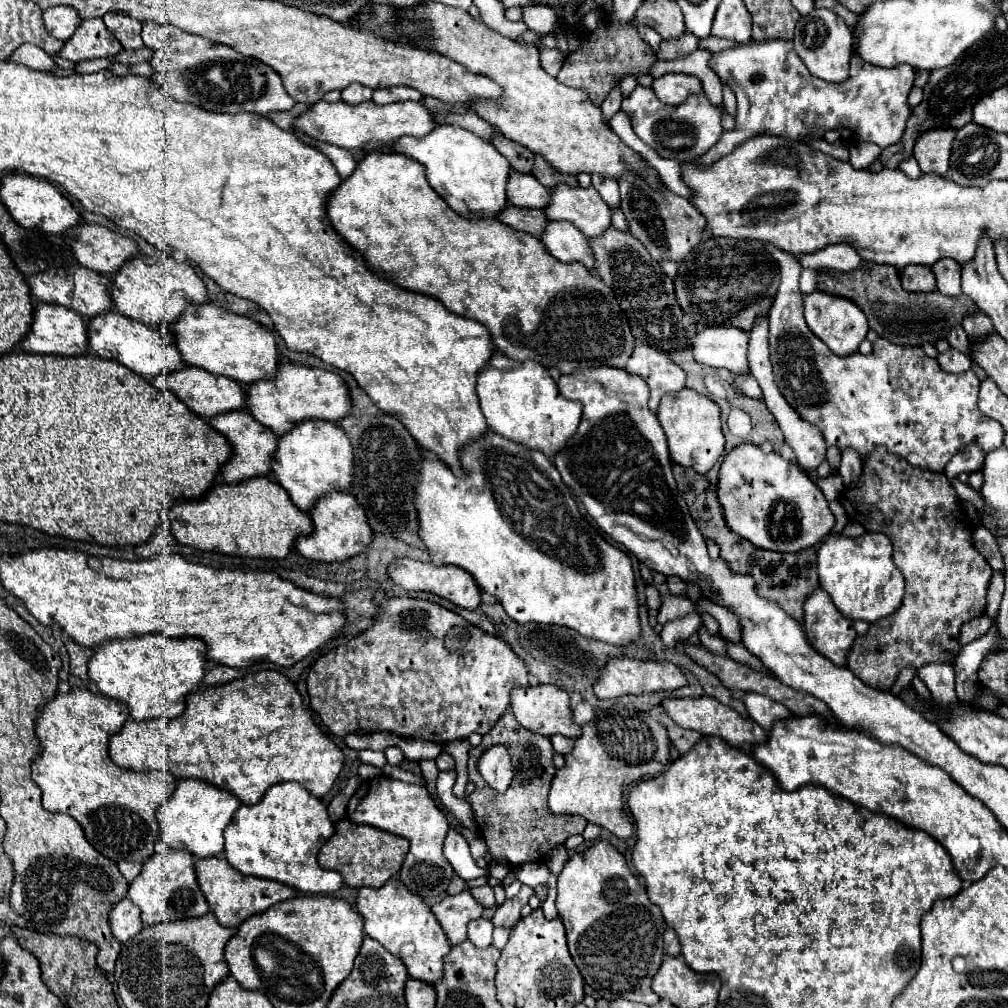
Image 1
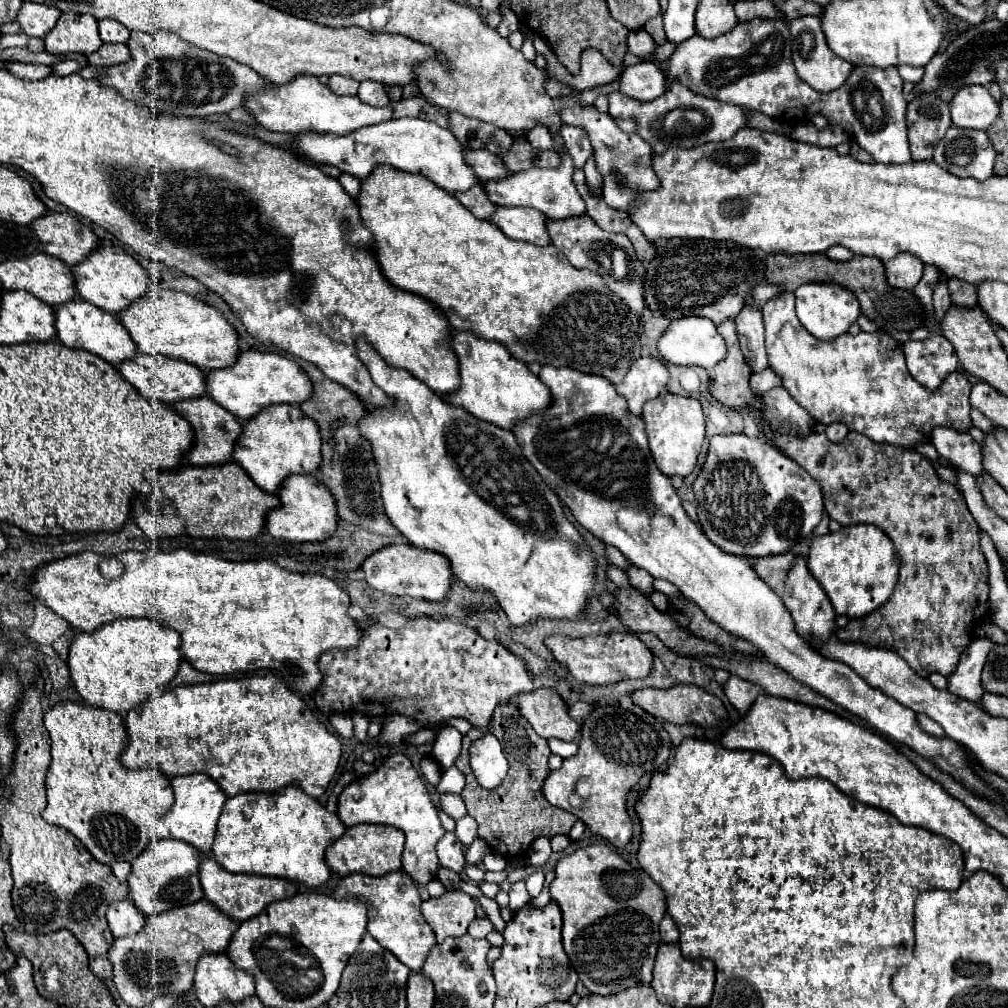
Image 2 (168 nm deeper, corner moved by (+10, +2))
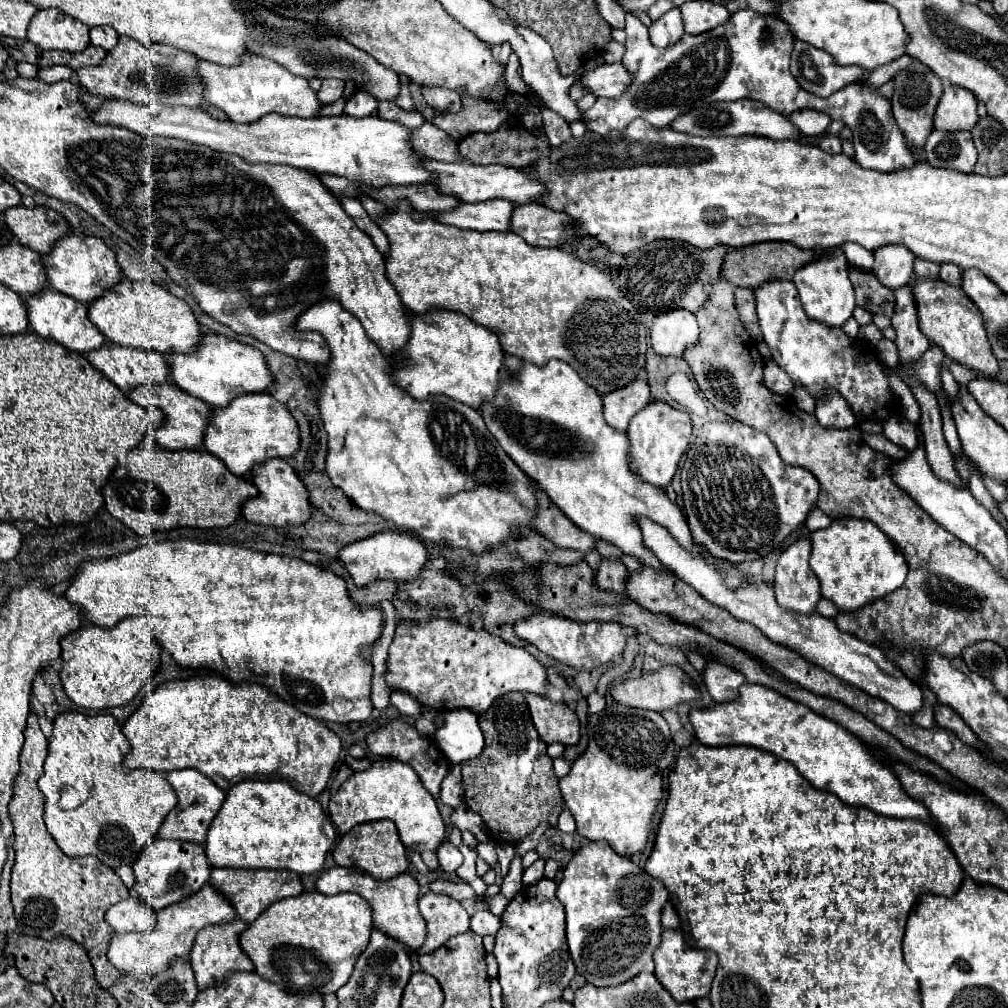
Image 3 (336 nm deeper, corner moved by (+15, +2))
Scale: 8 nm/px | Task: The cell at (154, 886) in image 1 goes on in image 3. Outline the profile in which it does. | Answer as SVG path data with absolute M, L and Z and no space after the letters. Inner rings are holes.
M153 839L153 843L149 843L147 849L133 863L133 873L135 873L133 895L145 905L149 905L153 911L159 911L167 905L179 903L195 895L201 887L207 885L209 871L211 867L207 863L201 843Z

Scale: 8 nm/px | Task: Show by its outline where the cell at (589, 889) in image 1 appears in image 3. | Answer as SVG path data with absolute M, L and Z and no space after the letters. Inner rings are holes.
M589 843L585 847L581 847L579 851L575 851L575 855L569 859L569 863L563 867L563 879L557 883L557 899L563 903L565 907L565 915L567 915L567 945L569 945L569 953L571 953L571 959L577 967L577 973L581 977L585 977L587 983L593 983L595 987L607 987L607 985L619 985L619 983L625 983L629 979L633 979L637 973L641 971L653 971L655 965L653 965L653 951L659 947L661 943L661 909L663 905L667 903L667 891L663 887L661 881L653 879L651 875L647 875L643 869L639 869L635 863L631 863L629 857L623 857L623 855L617 855L607 843Z

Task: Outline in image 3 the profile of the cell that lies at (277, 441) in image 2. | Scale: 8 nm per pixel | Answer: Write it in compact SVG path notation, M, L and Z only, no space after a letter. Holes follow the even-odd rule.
M249 393L237 397L229 407L213 409L213 427L205 431L205 449L221 459L237 477L251 477L257 463L267 459L289 459L301 445L297 421L283 403L269 393Z

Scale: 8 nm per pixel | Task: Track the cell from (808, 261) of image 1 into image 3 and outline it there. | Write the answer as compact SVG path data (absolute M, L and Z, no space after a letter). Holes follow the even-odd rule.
M843 243L839 249L845 253L847 261L853 263L853 267L865 267L865 269L873 267L873 253L865 251L865 247L857 247L855 243Z

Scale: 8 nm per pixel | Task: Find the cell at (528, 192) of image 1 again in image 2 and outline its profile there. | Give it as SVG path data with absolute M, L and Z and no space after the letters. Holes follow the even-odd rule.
M466 149L466 159L470 159L470 167L474 167L474 173L482 181L496 181L508 177L508 169L502 163L502 159L490 151Z

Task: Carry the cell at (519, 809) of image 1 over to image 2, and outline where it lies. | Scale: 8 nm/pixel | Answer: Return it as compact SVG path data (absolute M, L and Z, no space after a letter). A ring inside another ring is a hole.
M510 699L502 705L498 705L494 709L494 715L490 719L490 727L486 727L486 731L494 733L504 747L504 753L506 753L506 759L508 759L508 765L510 765L506 779L496 789L484 789L476 781L472 767L470 767L470 759L468 759L470 757L470 753L468 753L470 745L484 735L476 727L470 729L470 733L464 737L462 753L456 761L456 767L466 775L466 787L462 791L462 799L466 803L468 815L474 817L474 821L478 823L478 837L482 837L496 853L500 853L504 857L516 857L516 855L522 857L522 855L526 855L530 843L536 837L568 835L576 817L570 811L558 809L558 807L546 803L546 799L542 799L540 777L542 777L542 783L544 783L546 775L550 773L548 759L552 755L550 749L548 749L548 741L542 739L530 727L530 723L520 715L518 701Z

